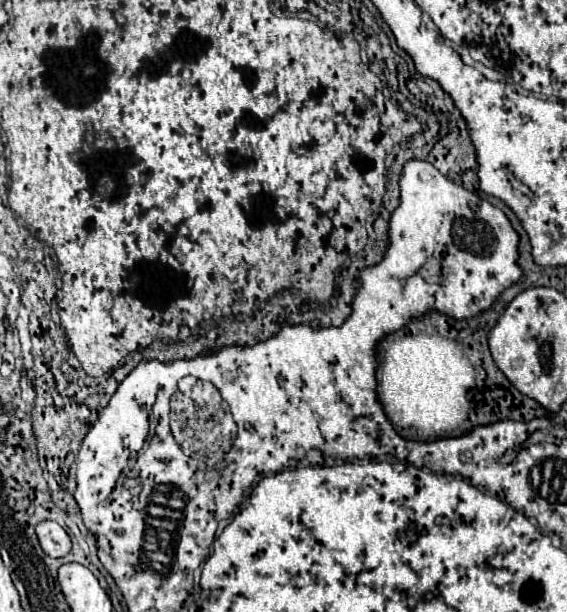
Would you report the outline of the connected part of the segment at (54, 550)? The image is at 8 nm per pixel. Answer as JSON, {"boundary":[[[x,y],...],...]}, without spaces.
{"boundary":[[[42,521],[36,527],[36,533],[44,553],[48,553],[50,557],[64,557],[70,553],[70,537],[56,521]]]}

